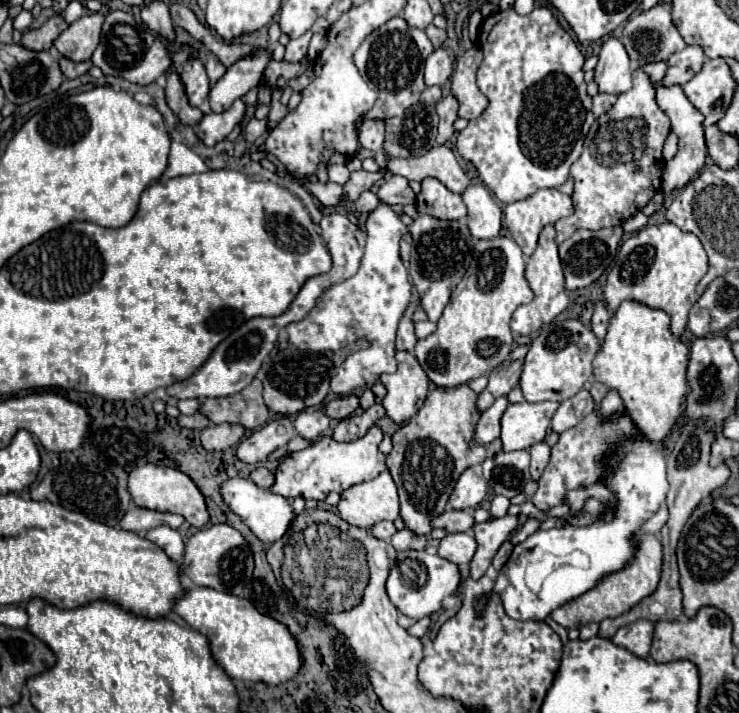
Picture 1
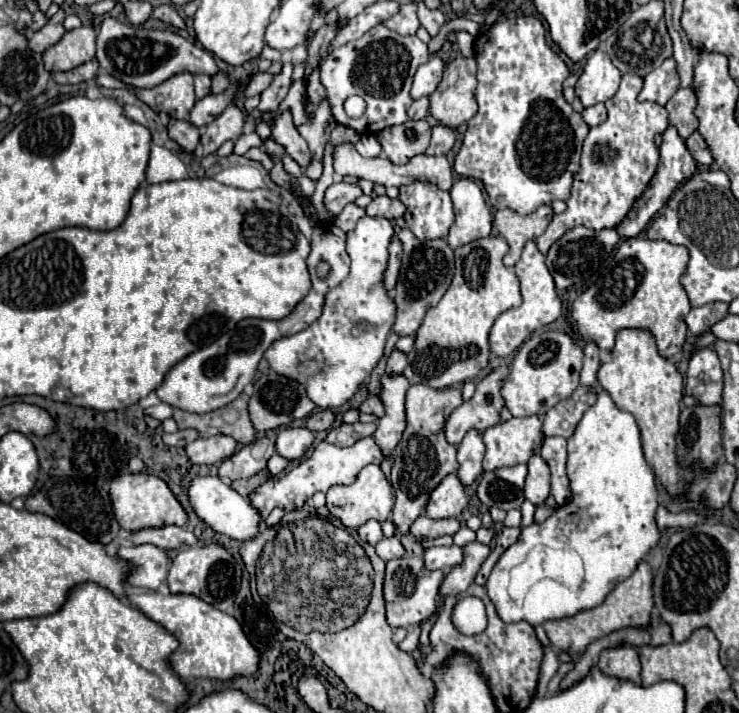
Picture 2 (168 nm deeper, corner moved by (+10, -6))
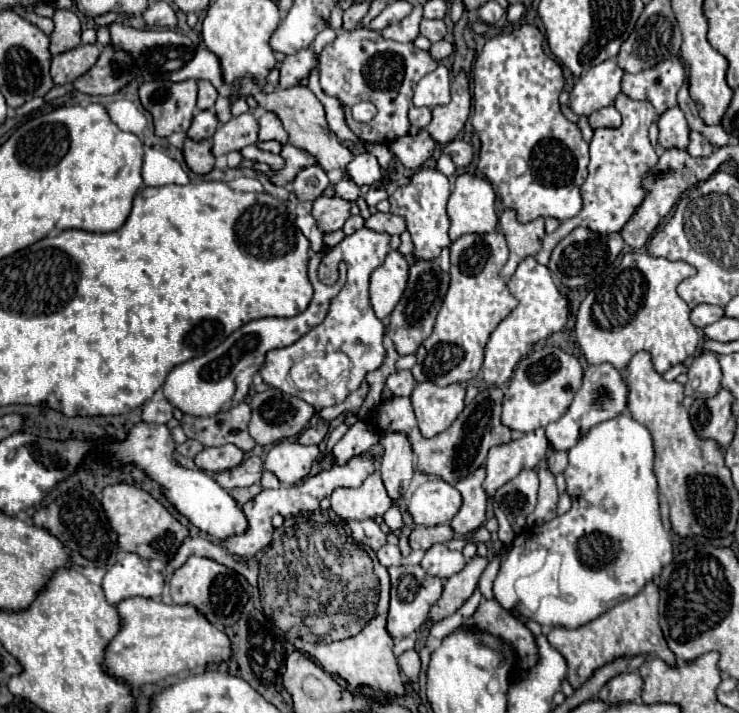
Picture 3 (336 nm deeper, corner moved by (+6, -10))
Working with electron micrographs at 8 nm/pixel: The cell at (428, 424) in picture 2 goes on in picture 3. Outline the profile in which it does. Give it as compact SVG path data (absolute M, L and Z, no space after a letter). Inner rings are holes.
M418 383L410 395L420 433L434 437L450 427L464 409L464 387L454 383L438 387L434 383Z

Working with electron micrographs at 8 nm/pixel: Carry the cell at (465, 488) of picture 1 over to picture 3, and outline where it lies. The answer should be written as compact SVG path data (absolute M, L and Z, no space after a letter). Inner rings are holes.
M434 477L424 481L408 501L408 513L416 525L440 525L450 523L462 505L462 497L456 487Z

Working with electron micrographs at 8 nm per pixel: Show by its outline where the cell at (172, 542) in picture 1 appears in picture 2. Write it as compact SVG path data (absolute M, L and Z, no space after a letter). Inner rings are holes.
M146 543L146 545L120 547L118 557L130 559L136 565L134 573L128 577L128 585L158 589L160 583L168 575L170 559L168 559L166 551L160 549L160 547L156 547L156 545Z

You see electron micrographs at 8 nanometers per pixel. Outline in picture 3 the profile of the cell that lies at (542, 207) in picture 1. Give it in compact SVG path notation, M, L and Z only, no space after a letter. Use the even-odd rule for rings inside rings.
M504 209L504 213L500 215L500 231L504 233L504 237L508 241L508 249L510 249L510 257L500 271L500 277L508 279L510 275L514 275L514 271L522 259L538 255L538 251L542 247L542 239L546 235L544 219L540 217L530 223L518 223L516 213L512 209Z

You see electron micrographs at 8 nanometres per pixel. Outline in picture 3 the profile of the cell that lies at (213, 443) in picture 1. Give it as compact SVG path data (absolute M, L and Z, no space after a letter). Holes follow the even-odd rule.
M222 445L222 447L210 447L196 455L196 467L202 471L220 473L232 467L238 467L244 461L244 451L240 451L236 445Z

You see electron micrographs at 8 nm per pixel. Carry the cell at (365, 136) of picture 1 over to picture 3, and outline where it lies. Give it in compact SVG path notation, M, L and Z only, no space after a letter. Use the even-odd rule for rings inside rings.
M362 153L362 155L356 155L348 167L346 167L346 175L358 185L372 185L376 183L380 177L382 177L382 169L378 165L378 159L370 153Z

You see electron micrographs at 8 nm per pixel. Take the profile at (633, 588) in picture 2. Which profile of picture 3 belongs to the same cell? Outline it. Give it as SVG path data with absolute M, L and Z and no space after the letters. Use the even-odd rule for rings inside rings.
M648 583L644 591L636 597L612 607L598 619L578 629L554 627L548 633L548 643L564 655L568 663L568 683L574 689L586 683L586 679L590 679L592 673L602 665L626 655L654 655L664 663L670 663L670 667L676 667L676 657L668 649L662 629L658 625L658 587L654 583Z

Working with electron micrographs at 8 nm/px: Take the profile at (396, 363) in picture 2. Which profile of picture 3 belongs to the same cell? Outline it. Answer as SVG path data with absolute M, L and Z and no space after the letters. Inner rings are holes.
M410 371L394 373L394 375L390 375L388 381L386 381L386 387L388 387L394 395L402 395L402 397L410 397L414 385L416 385L416 381L414 381L414 377L412 377Z

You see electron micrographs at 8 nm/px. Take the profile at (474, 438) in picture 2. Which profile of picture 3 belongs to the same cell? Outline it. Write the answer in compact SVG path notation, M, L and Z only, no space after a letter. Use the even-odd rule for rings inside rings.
M480 467L472 477L458 481L456 485L456 489L462 495L462 507L456 513L456 517L450 521L450 527L460 537L474 533L486 521L488 497L482 489L482 481L484 481L484 467Z

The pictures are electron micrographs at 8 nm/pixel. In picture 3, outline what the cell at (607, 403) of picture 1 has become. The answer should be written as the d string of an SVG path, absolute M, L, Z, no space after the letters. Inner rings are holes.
M628 413L616 417L616 419L610 419L610 421L604 421L596 427L592 427L580 441L576 447L572 447L568 451L568 467L564 471L564 477L566 477L566 483L568 483L568 495L572 499L572 507L568 513L564 515L558 515L554 517L552 521L540 525L540 527L526 527L520 535L516 535L510 551L506 553L504 561L502 561L502 567L500 567L500 573L498 577L494 579L494 597L496 601L504 607L504 609L518 609L524 617L540 623L542 627L582 627L590 621L594 621L598 615L606 613L610 607L618 605L622 599L630 599L634 595L638 595L638 591L642 591L642 587L656 579L660 573L662 573L662 567L666 567L666 563L672 563L672 543L670 543L670 535L666 533L666 529L662 527L662 521L660 521L660 507L658 507L658 485L656 485L656 477L654 477L654 449L652 449L652 435L650 431L640 425L636 419L632 419Z

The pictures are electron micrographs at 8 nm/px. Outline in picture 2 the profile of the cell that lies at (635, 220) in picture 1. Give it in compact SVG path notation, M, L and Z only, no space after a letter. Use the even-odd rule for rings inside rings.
M668 125L666 131L662 133L662 137L664 137L664 141L662 141L662 147L660 147L660 163L658 163L658 171L656 171L654 179L648 183L646 191L636 199L636 203L634 203L634 207L630 209L630 213L626 215L626 219L616 227L616 231L618 231L618 235L620 235L622 239L636 237L636 235L650 223L650 219L666 205L666 201L668 201L668 197L672 195L672 191L674 191L682 181L690 179L690 177L694 175L694 171L696 171L696 161L694 161L694 157L690 155L690 151L686 149L686 141L678 135L676 127L674 127L674 125Z

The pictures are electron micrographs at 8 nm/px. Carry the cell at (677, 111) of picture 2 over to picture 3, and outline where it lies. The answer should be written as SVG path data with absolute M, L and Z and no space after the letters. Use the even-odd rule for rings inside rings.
M672 107L658 119L658 145L664 149L686 149L690 127L680 107Z

